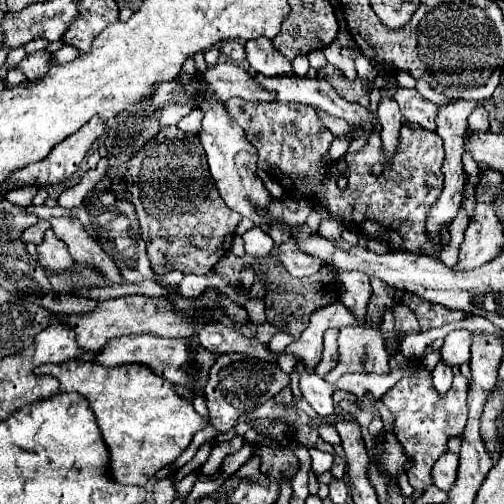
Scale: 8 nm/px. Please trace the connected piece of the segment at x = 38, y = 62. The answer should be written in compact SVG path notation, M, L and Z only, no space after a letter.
M36 50L24 56L24 60L16 66L8 66L8 70L20 70L26 80L30 82L38 82L40 78L44 78L48 74L48 70L52 68L52 56L48 50Z

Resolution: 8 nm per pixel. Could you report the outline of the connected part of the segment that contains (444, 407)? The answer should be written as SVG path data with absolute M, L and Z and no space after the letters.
M420 370L416 378L402 378L394 388L390 388L382 402L392 412L396 426L394 434L398 442L404 446L406 456L412 460L410 470L406 470L408 480L414 490L424 492L428 486L432 486L432 466L436 460L448 452L448 440L462 434L466 420L468 420L468 406L466 406L466 390L468 380L464 376L454 376L452 388L442 398L434 390L430 382L430 374L426 370Z

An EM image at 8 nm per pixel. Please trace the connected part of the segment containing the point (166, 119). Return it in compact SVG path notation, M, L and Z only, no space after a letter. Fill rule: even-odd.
M164 106L162 110L156 112L156 118L160 122L160 126L168 126L168 124L178 124L192 108L190 106Z

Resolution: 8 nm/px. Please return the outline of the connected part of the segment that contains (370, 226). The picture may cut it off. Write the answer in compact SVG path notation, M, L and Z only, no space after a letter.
M226 102L224 108L234 122L242 126L246 140L258 150L258 168L274 176L286 196L306 200L310 206L328 210L358 236L386 240L390 252L408 250L416 254L440 254L450 244L448 226L444 226L438 236L432 236L426 230L428 210L438 200L444 184L444 146L436 132L428 132L420 126L416 126L416 130L408 124L402 126L396 152L390 164L384 166L382 176L374 176L370 172L374 164L384 160L380 132L372 132L368 138L368 174L356 174L356 190L340 192L336 188L336 180L340 176L350 178L350 164L344 158L324 162L334 134L322 124L316 110L292 102L232 102Z

